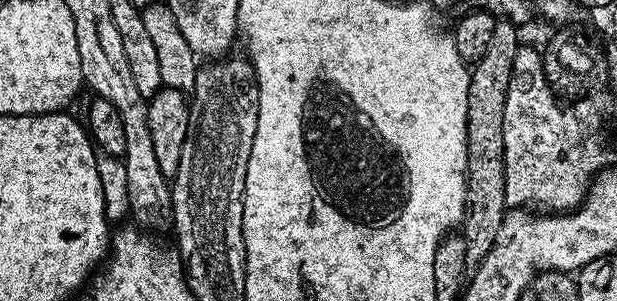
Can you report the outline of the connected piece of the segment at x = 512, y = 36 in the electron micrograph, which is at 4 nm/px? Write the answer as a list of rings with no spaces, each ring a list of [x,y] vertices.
[[[509,19],[497,20],[483,57],[472,64],[469,72],[467,93],[467,169],[465,170],[465,217],[463,238],[465,241],[465,266],[476,269],[491,253],[495,237],[504,221],[505,170],[503,169],[503,105],[506,101],[507,85],[515,65],[519,46],[519,29]]]

